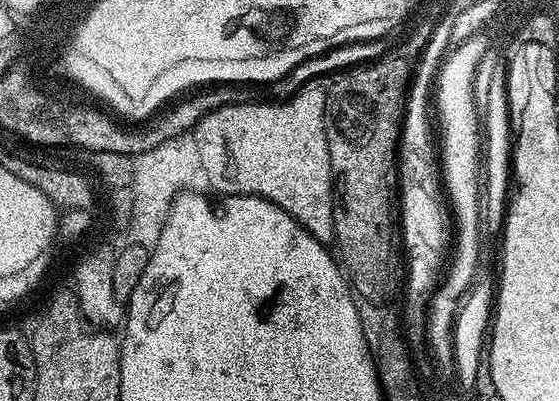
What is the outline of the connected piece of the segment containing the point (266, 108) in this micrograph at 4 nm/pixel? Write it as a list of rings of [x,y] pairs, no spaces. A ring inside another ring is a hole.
[[[311,80],[307,88],[303,88],[292,100],[287,100],[284,104],[227,104],[223,108],[213,110],[213,114],[207,114],[201,118],[199,123],[199,151],[202,152],[203,162],[206,164],[207,171],[211,175],[217,186],[215,192],[223,196],[260,196],[269,202],[273,202],[281,210],[285,210],[291,215],[300,226],[313,238],[317,238],[321,243],[330,245],[335,238],[335,206],[337,197],[335,194],[335,182],[331,175],[331,163],[329,162],[329,142],[327,141],[327,131],[325,130],[325,106],[327,105],[327,88],[319,85],[317,81]]]

